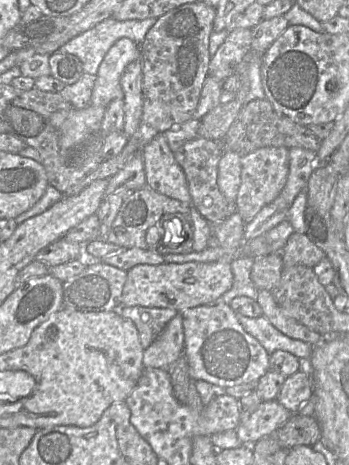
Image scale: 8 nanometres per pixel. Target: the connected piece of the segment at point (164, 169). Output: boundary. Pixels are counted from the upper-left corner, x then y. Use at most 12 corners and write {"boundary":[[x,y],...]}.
{"boundary":[[163,134],[142,150],[146,186],[192,206]]}

